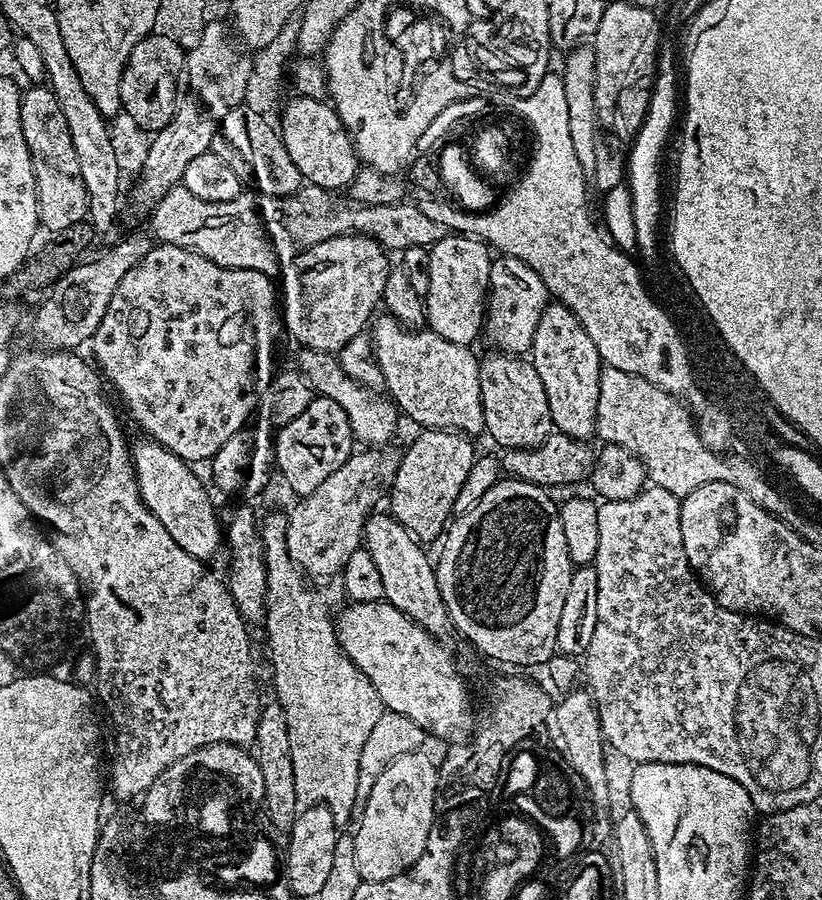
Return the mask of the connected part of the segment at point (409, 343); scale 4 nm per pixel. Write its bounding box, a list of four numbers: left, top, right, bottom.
[370,315,484,438]

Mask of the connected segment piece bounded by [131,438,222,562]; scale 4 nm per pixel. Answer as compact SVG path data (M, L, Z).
M140 438L131 449L136 465L136 481L145 506L152 511L154 518L166 526L170 538L186 550L195 560L212 562L216 551L222 548L222 520L216 517L216 508L204 489L204 484L192 473L193 465L178 458L151 438Z

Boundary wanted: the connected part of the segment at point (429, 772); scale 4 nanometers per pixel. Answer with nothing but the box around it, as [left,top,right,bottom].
[353,750,440,883]

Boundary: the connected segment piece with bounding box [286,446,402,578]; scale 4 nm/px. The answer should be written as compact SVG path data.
M368 446L352 455L318 486L299 501L293 512L287 513L286 546L290 558L309 577L332 578L343 572L344 563L362 547L364 524L372 515L386 486L392 485L400 465L401 449L393 446Z

